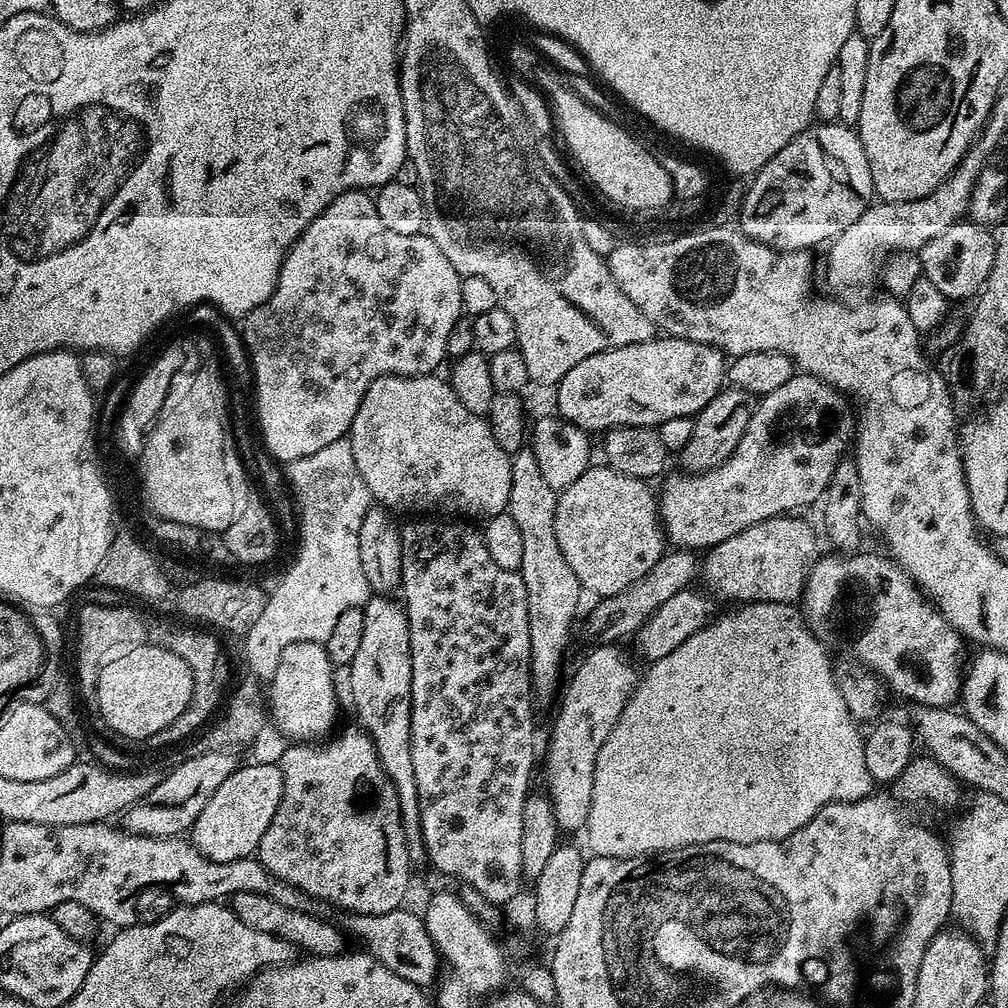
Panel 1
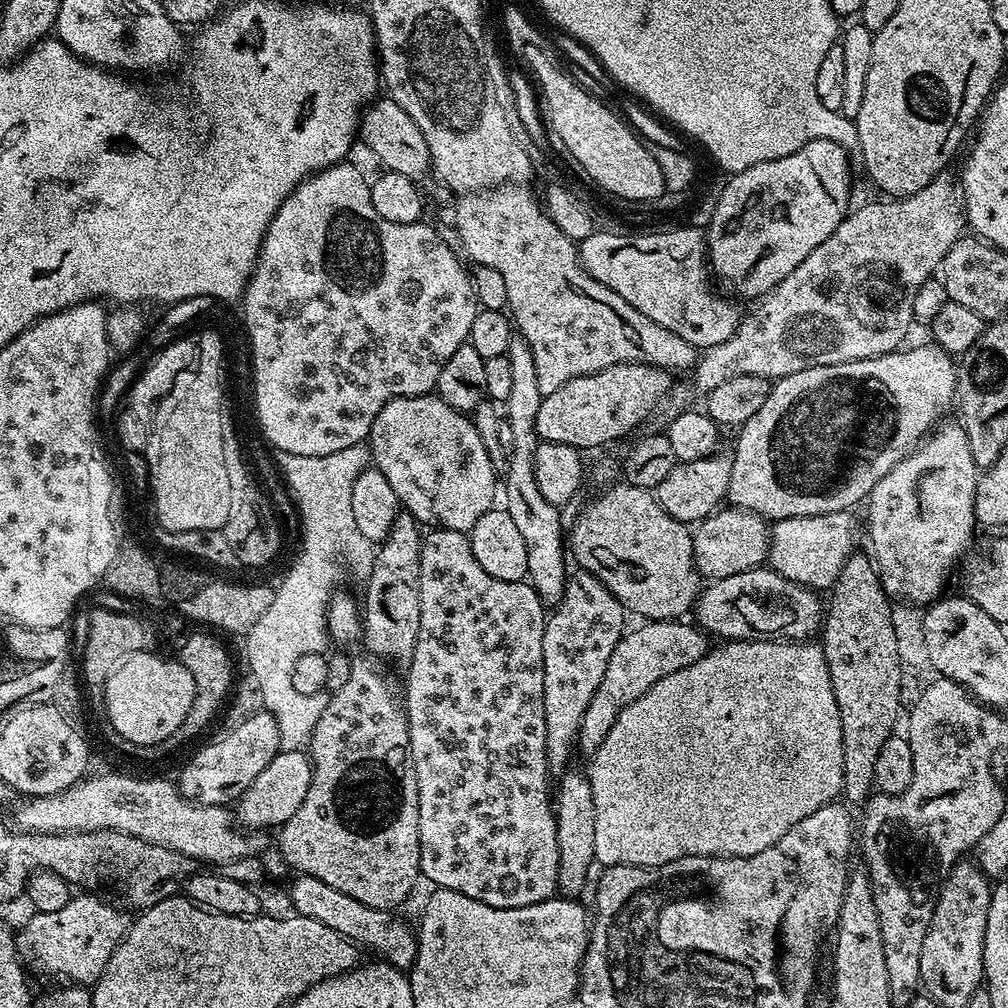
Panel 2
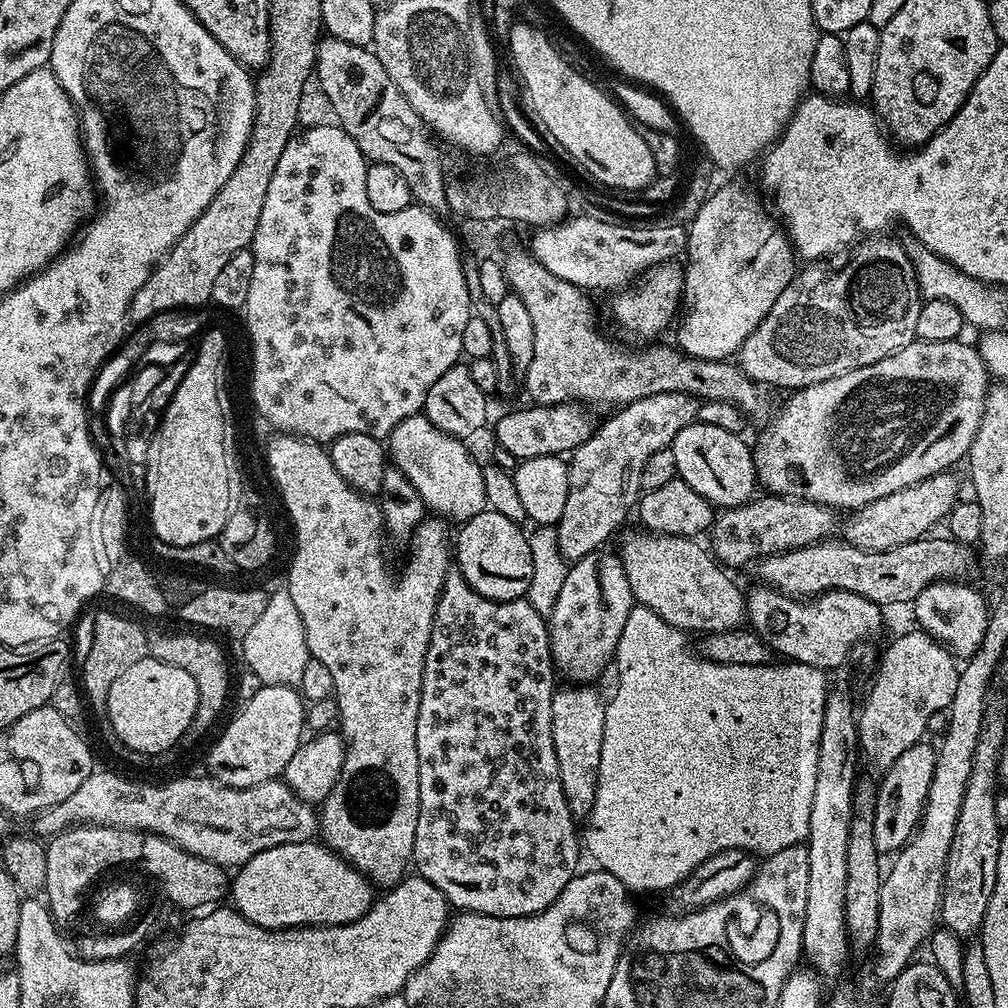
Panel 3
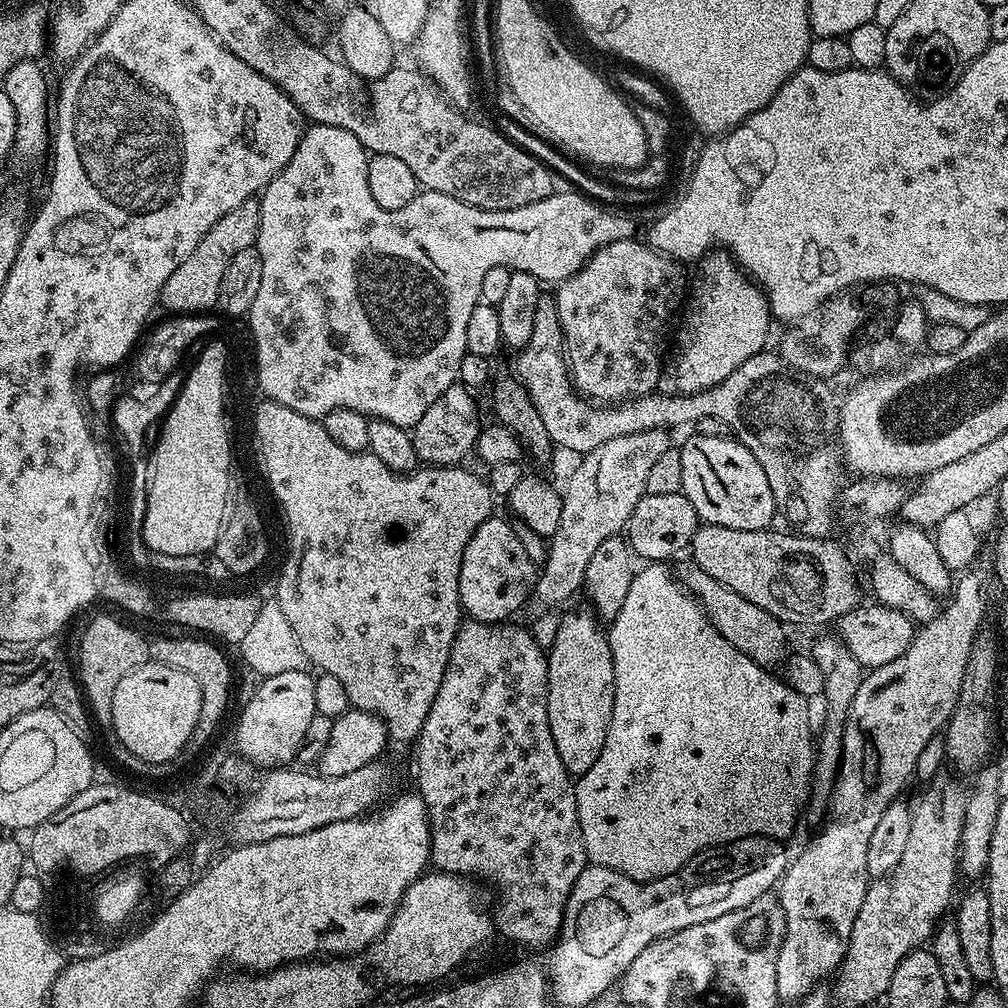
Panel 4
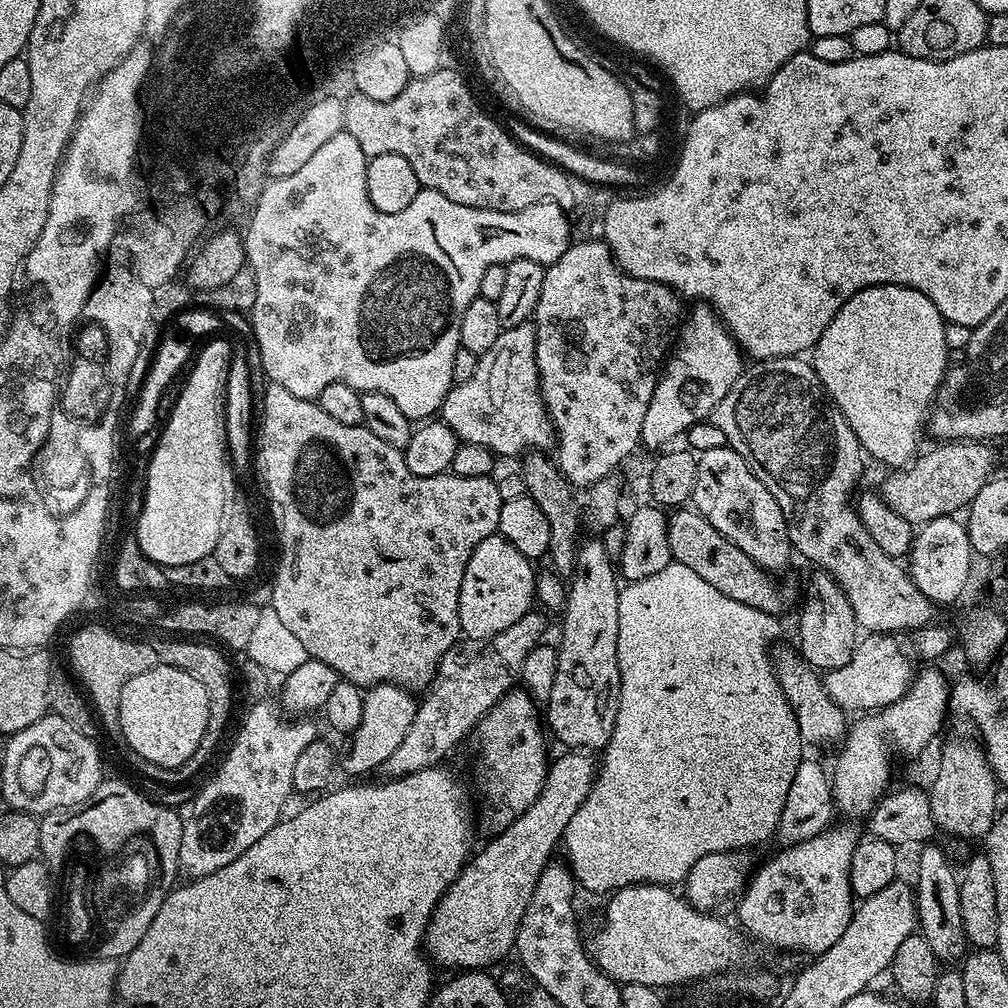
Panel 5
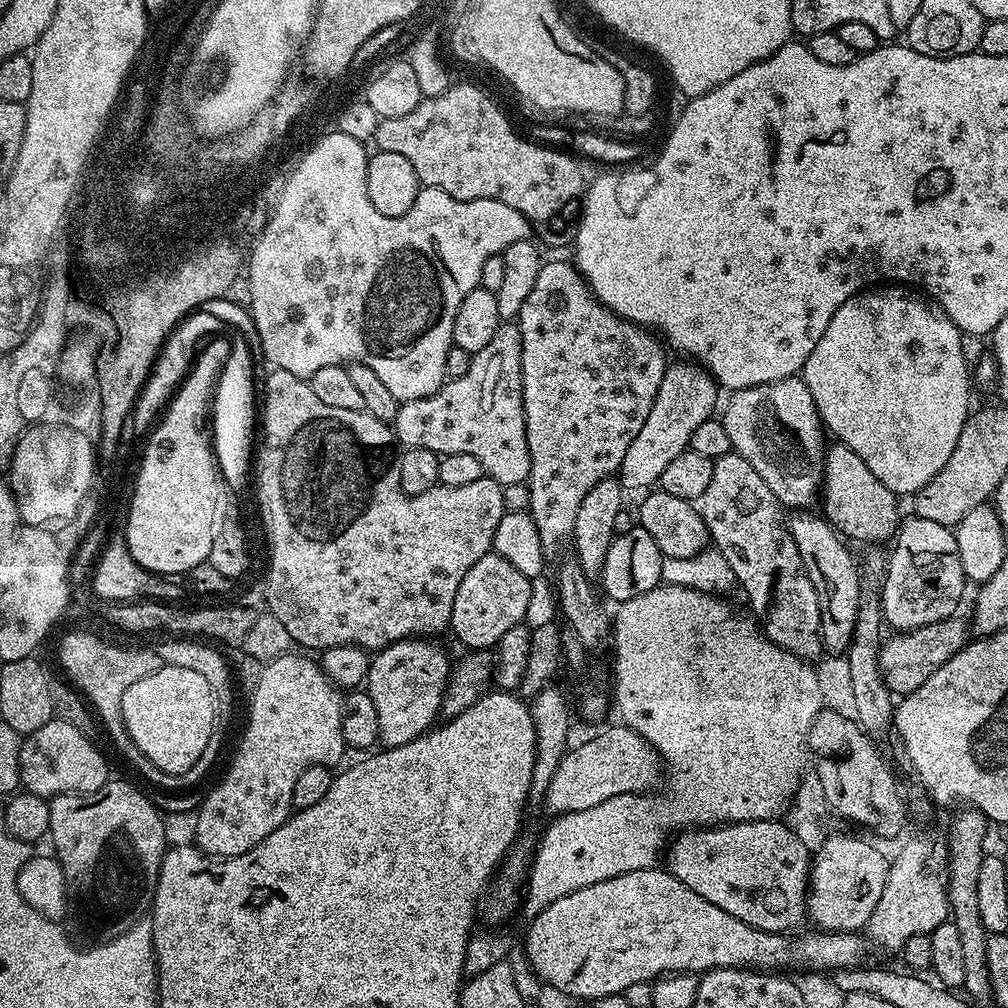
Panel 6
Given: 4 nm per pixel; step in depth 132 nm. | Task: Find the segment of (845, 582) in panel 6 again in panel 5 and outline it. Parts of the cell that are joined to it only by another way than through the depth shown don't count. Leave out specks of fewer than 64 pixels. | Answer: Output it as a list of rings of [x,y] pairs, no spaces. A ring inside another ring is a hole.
[[[813,571],[812,585],[808,588],[808,601],[800,612],[800,644],[798,651],[817,670],[827,670],[846,666],[858,643],[858,625],[854,618],[854,606],[850,606],[850,598],[834,582],[829,572]]]

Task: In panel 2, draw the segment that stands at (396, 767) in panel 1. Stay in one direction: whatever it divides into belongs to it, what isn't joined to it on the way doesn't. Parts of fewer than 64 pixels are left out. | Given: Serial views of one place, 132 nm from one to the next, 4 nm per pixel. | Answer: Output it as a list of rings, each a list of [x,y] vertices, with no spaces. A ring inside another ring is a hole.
[[[401,510],[394,518],[394,526],[388,531],[388,537],[379,541],[372,566],[366,572],[368,585],[364,588],[364,604],[362,600],[362,644],[373,652],[371,655],[377,661],[407,662],[412,658],[412,651],[418,638],[418,614],[420,613],[418,610],[418,558],[422,539],[421,528],[419,520],[415,520],[409,512]]]

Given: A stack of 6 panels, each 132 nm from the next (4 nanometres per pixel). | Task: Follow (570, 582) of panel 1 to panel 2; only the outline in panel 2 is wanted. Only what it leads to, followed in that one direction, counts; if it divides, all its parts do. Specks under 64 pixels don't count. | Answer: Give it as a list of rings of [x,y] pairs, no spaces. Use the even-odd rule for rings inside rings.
[[[519,334],[513,335],[508,347],[508,357],[510,358],[510,379],[513,383],[510,386],[510,398],[502,401],[502,416],[510,426],[512,442],[508,455],[508,469],[502,476],[502,501],[503,507],[514,518],[518,530],[522,533],[522,538],[526,538],[526,566],[528,574],[527,583],[540,595],[541,602],[546,606],[555,606],[562,598],[564,587],[570,575],[570,568],[564,565],[566,560],[566,529],[560,521],[560,508],[557,505],[546,502],[542,490],[538,490],[538,478],[534,478],[534,454],[536,447],[541,444],[541,438],[536,433],[536,419],[538,418],[538,406],[542,406],[544,395],[542,390],[538,390],[538,373],[535,372],[534,354],[530,354],[530,346]]]

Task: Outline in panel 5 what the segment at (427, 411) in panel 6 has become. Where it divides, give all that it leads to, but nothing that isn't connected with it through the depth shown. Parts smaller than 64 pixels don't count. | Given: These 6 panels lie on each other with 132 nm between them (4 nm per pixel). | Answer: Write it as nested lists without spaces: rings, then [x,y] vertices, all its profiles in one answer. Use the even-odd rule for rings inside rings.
[[[521,326],[500,331],[498,342],[477,359],[473,376],[461,384],[453,383],[438,416],[442,423],[454,430],[457,441],[486,446],[496,458],[520,458],[529,450],[551,449],[554,429],[540,392],[535,327]]]

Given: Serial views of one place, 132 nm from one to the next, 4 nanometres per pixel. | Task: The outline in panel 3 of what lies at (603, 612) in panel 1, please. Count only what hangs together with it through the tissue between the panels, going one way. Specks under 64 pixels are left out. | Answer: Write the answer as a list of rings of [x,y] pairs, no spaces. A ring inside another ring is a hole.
[[[779,494],[763,495],[757,495],[737,508],[725,508],[715,517],[710,529],[710,551],[721,565],[729,569],[740,568],[748,563],[751,565],[765,556],[777,556],[780,552],[817,544],[835,533],[832,531],[836,528],[837,509]]]

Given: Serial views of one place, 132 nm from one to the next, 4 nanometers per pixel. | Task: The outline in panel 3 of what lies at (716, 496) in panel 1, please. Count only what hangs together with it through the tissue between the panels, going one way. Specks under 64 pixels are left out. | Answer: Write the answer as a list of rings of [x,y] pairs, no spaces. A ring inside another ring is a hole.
[[[915,339],[902,350],[882,358],[882,362],[874,362],[870,366],[862,366],[858,370],[850,370],[846,374],[838,374],[834,378],[826,378],[826,382],[814,382],[805,388],[795,389],[792,396],[780,408],[780,413],[764,428],[764,433],[757,438],[752,448],[752,461],[756,467],[756,478],[761,485],[764,484],[769,493],[779,494],[789,498],[809,500],[815,504],[825,504],[828,508],[837,510],[855,510],[863,504],[874,502],[878,498],[886,498],[886,494],[894,494],[894,490],[908,488],[930,479],[934,474],[947,472],[953,466],[965,459],[974,442],[974,434],[978,424],[982,422],[984,403],[988,397],[990,387],[990,373],[985,366],[979,350],[971,343],[963,344],[963,339],[950,341],[924,341]]]

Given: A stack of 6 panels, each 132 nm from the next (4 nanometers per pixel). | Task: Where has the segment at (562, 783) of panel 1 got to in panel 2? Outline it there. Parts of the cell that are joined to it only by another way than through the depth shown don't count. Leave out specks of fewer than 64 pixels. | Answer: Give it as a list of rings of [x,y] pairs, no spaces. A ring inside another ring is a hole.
[[[650,620],[641,623],[641,628],[625,631],[620,641],[610,654],[610,662],[606,662],[606,674],[602,674],[602,682],[598,682],[598,690],[594,690],[594,698],[586,706],[578,737],[579,751],[584,751],[588,758],[596,755],[598,746],[610,734],[610,726],[618,718],[618,714],[630,702],[642,698],[650,686],[654,686],[662,678],[674,674],[683,668],[689,668],[708,653],[710,637],[695,623],[675,620]]]

